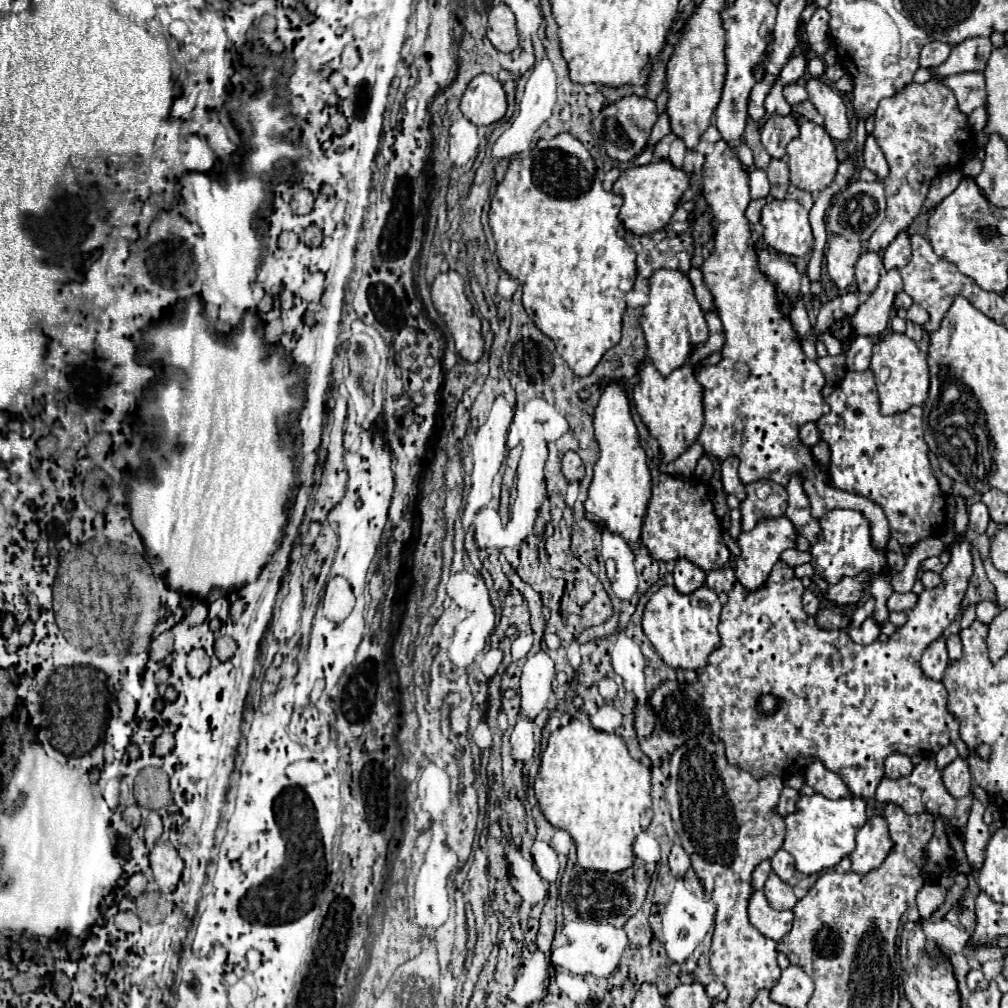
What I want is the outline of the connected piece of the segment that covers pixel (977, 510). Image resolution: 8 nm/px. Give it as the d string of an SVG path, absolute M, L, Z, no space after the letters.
M982 501L968 507L968 517L970 517L970 529L972 531L976 531L976 533L986 531L990 517L988 517L988 509L986 509L986 505Z

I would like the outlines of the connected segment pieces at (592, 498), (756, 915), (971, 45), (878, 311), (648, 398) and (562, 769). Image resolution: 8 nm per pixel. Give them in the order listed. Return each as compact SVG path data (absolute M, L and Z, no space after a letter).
M624 379L610 381L602 391L600 403L594 411L594 431L596 443L600 447L600 459L596 461L590 495L584 503L586 517L600 527L608 527L612 533L622 535L634 549L636 541L640 539L640 529L646 515L652 483L648 459L640 445L638 431L630 415L630 401L624 389Z
M754 891L748 899L748 919L750 923L768 939L780 941L792 929L792 911L774 911L762 891Z
M988 37L964 39L962 43L952 47L950 57L940 67L930 69L932 79L942 81L948 75L958 75L958 73L968 73L968 71L984 71L992 49L994 47Z
M898 269L884 271L880 275L878 287L866 297L864 305L860 305L858 311L850 317L852 337L880 335L888 325L890 309L892 309L892 303L894 303L894 297L898 291L902 291L902 277L900 277Z
M714 311L706 312L705 319L709 330L708 339L700 349L696 349L690 355L690 361L684 367L672 371L668 377L662 377L648 359L640 367L640 385L634 391L634 401L636 401L636 409L638 409L644 425L648 427L650 435L656 437L656 441L660 445L664 463L672 463L684 451L688 451L688 447L698 439L700 429L704 425L702 387L696 381L694 367L698 365L700 359L704 359L710 353L720 351L724 345L724 331L718 315Z
M576 711L568 725L550 735L534 791L544 817L572 835L580 867L606 873L632 867L632 843L652 821L650 771L628 755L620 735L594 729L588 715Z

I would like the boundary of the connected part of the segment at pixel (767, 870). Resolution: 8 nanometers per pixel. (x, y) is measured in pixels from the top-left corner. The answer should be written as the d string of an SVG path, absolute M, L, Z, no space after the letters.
M762 861L756 871L752 873L752 887L754 889L762 889L764 887L764 881L768 879L768 875L772 873L772 867L770 867L770 861Z

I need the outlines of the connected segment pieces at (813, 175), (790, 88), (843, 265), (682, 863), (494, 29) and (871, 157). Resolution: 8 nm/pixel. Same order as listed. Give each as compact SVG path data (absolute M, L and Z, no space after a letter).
M812 121L800 123L800 135L792 139L788 145L788 165L790 165L790 183L796 185L798 189L804 189L808 193L820 193L832 183L838 169L838 159L834 141L822 125L816 125Z
M798 83L786 85L783 88L783 95L791 106L797 105L798 103L808 99L805 87Z
M834 235L828 243L826 253L826 265L828 275L838 285L840 291L844 291L848 285L854 283L854 265L862 253L860 241L844 239L842 235Z
M674 843L672 847L672 853L670 853L670 869L676 877L682 877L690 867L690 859L688 859L688 853L682 849L680 843Z
M496 5L488 15L488 39L500 53L510 53L518 47L516 19L508 5Z
M868 135L866 145L864 145L864 167L870 169L872 173L876 173L876 177L880 181L884 181L888 175L888 163L884 159L884 153L880 151L880 147L874 141L874 135Z

